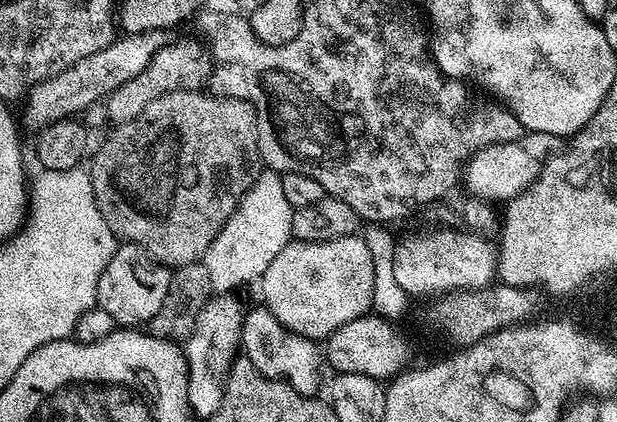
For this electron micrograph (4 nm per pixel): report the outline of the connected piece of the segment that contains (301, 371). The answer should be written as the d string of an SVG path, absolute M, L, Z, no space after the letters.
M259 308L259 310L247 309L245 311L242 320L241 353L248 360L252 360L252 364L256 364L256 368L264 376L288 384L296 392L309 398L319 393L318 358L320 362L320 350L319 347L317 350L314 346L317 345L311 339L284 328L284 324L280 324L280 320L276 320L276 316L272 316L270 310Z

